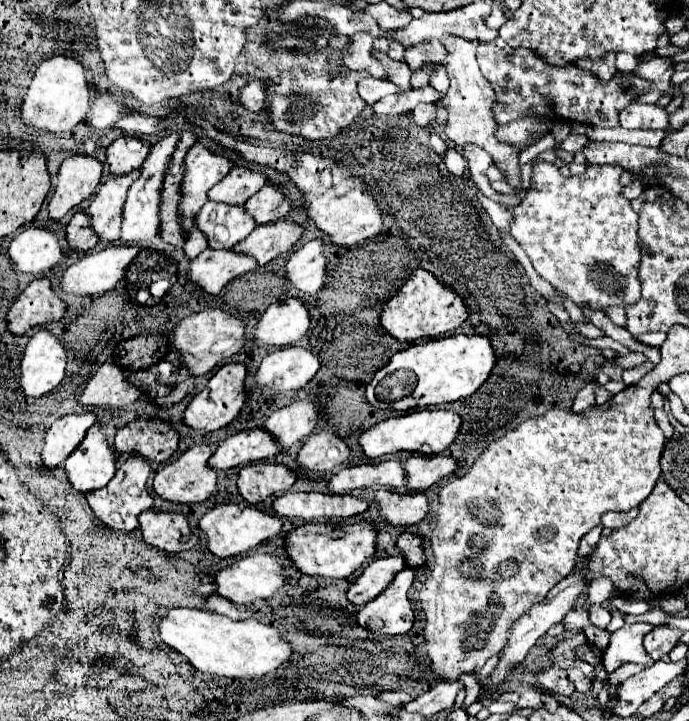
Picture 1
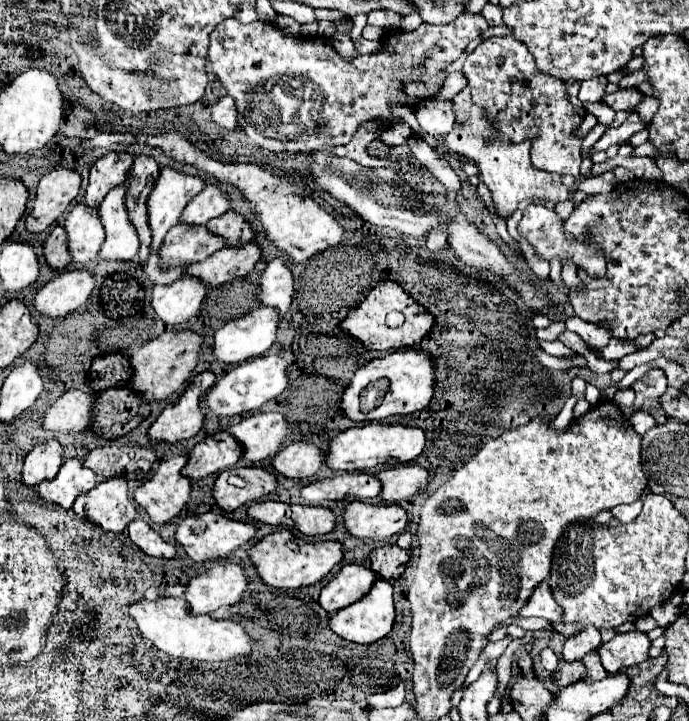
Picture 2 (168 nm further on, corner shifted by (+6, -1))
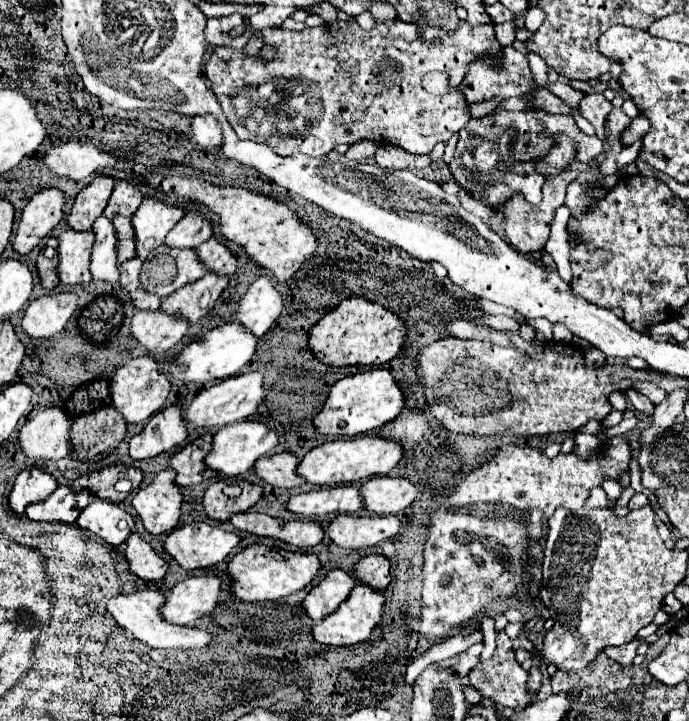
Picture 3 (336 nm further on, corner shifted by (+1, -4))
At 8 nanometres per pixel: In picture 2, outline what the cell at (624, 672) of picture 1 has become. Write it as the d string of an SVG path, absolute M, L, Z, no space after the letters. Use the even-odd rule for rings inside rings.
M626 632L610 640L608 644L602 644L600 658L604 660L604 668L608 674L618 674L620 668L630 668L634 664L640 664L642 660L648 660L648 650L652 642L644 632Z

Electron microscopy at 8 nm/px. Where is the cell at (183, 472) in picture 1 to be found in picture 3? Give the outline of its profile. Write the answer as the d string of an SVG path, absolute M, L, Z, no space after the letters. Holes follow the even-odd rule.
M165 469L153 479L153 483L133 495L131 505L141 517L147 533L163 535L179 523L181 501L183 495L179 487L175 487L175 471Z

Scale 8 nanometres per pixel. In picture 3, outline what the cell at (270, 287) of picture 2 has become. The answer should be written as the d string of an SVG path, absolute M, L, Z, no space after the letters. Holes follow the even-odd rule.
M259 277L247 293L237 301L239 309L235 321L249 329L255 337L261 337L271 329L283 311L283 297L277 291L277 283L271 277Z

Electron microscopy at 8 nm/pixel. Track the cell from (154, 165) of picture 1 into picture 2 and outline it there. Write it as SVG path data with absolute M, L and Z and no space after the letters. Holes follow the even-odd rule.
M120 184L106 194L100 204L100 216L106 230L100 256L106 260L134 260L140 250L140 240L134 224L128 218L128 184Z

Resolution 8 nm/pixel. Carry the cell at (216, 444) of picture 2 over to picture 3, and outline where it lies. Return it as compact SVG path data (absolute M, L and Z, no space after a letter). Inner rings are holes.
M203 435L191 443L187 443L181 451L173 453L169 457L169 467L177 471L175 485L185 487L185 485L195 485L201 483L203 479L213 479L217 475L211 475L207 467L203 469L203 455L211 449L211 435Z

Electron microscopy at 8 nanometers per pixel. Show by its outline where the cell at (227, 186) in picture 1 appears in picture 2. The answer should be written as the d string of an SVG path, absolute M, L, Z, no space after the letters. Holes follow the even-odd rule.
M208 184L200 194L196 194L188 202L180 222L186 222L186 224L206 224L208 220L224 214L226 210L230 210L228 194L220 186Z

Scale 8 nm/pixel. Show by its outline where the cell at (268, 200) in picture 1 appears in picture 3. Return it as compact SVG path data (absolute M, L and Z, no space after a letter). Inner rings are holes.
M207 239L199 247L195 247L197 259L207 267L209 273L217 275L233 275L237 271L237 261L233 253L217 239Z

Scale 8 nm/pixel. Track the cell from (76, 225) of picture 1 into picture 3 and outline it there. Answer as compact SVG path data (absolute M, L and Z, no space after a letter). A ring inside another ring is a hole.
M41 251L39 253L39 259L37 259L37 273L39 273L41 285L45 289L55 289L59 285L59 277L57 277L57 257L47 259L43 255L43 251Z

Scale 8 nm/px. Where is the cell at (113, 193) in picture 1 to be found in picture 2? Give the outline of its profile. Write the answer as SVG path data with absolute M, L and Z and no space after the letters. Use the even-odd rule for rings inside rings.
M76 204L64 220L68 232L68 248L74 264L86 264L98 258L106 232L98 214L98 208Z

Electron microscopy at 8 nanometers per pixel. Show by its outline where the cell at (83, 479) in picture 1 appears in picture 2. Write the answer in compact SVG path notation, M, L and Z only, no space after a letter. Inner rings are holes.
M68 458L60 466L54 480L44 480L38 486L38 494L46 502L60 504L62 508L72 508L74 500L90 492L98 484L98 476L84 466L82 458Z

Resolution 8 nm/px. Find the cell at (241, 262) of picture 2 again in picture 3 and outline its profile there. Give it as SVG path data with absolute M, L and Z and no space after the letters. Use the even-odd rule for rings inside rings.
M205 275L195 283L189 283L187 287L181 287L181 291L175 291L175 295L169 295L161 303L161 311L165 315L187 319L189 325L195 325L201 317L205 317L215 301L219 299L221 291L227 287L229 277L221 275Z

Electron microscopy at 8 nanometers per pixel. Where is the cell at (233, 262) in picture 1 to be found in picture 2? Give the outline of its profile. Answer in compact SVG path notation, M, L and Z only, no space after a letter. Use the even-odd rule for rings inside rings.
M186 274L168 286L154 286L150 304L156 312L156 318L164 320L168 326L182 324L200 310L206 292L208 286L202 280Z

